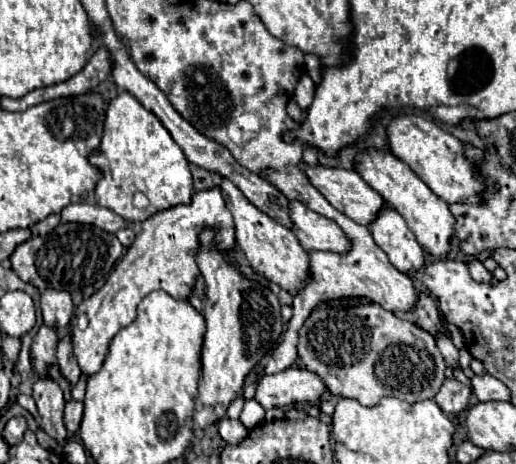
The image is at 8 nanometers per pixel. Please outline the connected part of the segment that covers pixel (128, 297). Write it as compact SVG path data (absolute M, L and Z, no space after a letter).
M219 187L195 193L189 205L177 205L159 211L139 225L133 245L119 259L107 283L87 301L83 301L75 311L75 323L71 323L71 343L83 375L93 377L101 369L111 339L119 333L119 329L135 321L135 309L145 295L149 295L155 289L163 289L175 299L189 297L195 277L199 275L195 253L199 247L197 235L203 227L215 227L215 245L227 251L231 261L237 261L239 253L235 251L233 219L229 209L225 207Z

